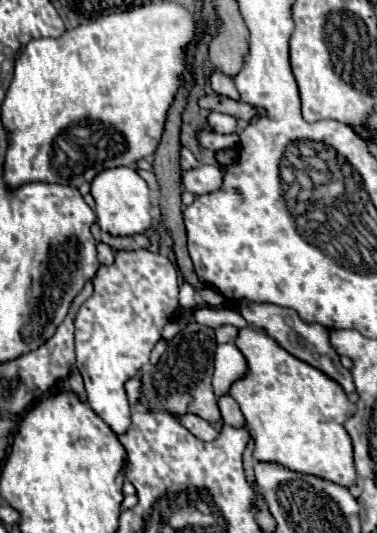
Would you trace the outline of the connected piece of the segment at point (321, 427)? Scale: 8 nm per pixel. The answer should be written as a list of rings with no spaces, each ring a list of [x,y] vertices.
[[[242,328],[236,346],[246,356],[248,376],[234,382],[230,396],[242,408],[250,436],[256,442],[254,458],[258,462],[274,462],[282,468],[312,474],[334,484],[350,488],[356,484],[356,468],[352,458],[352,442],[344,430],[344,422],[356,412],[342,388],[326,374],[294,360],[268,334]]]

